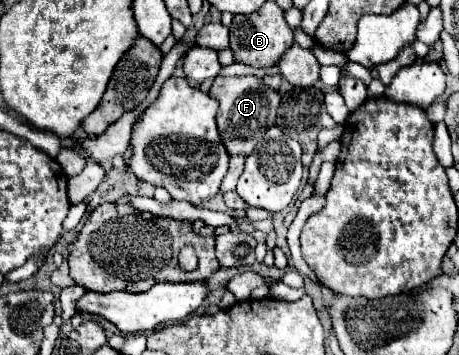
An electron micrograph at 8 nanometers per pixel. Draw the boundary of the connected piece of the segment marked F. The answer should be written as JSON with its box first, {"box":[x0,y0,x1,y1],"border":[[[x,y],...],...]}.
{"box":[210,76,280,156],"border":[[[216,76],[210,88],[210,96],[220,102],[216,120],[218,120],[218,130],[224,140],[224,146],[228,148],[228,154],[248,156],[258,144],[258,140],[264,136],[264,132],[270,126],[274,126],[280,94],[270,86],[266,86],[256,76]]]}

